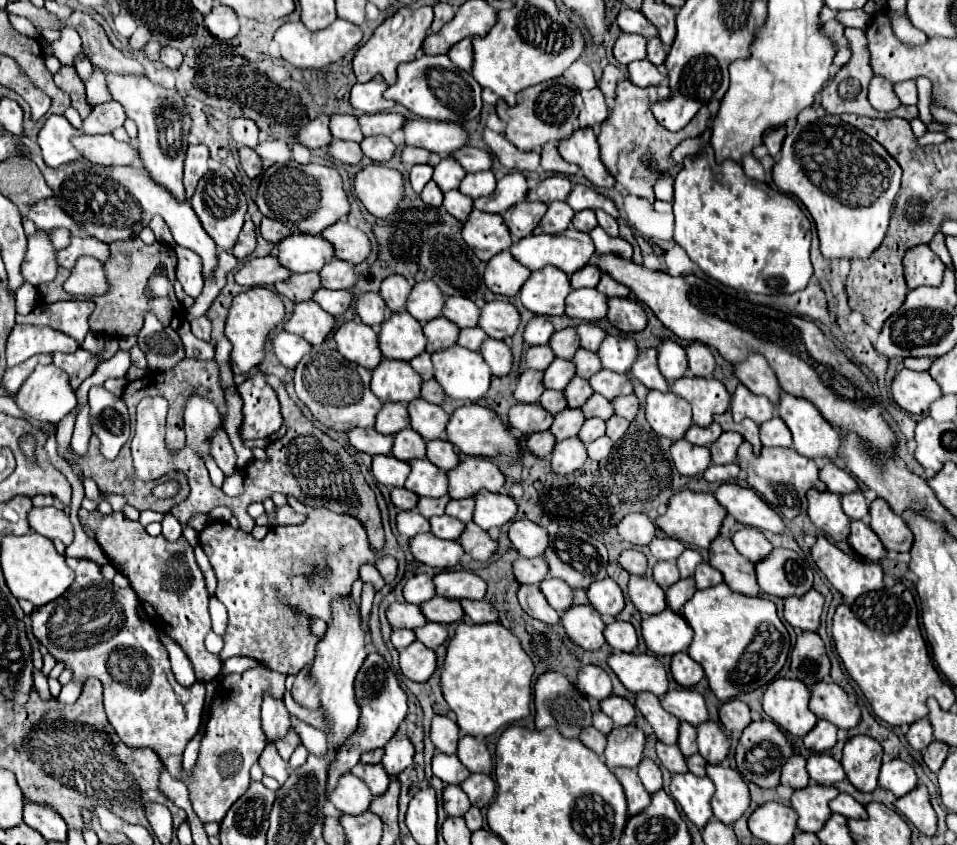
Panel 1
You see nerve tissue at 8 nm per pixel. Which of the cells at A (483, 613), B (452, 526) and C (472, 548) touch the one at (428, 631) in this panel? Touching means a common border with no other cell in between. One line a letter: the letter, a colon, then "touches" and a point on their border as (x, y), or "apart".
A: apart
B: apart
C: apart

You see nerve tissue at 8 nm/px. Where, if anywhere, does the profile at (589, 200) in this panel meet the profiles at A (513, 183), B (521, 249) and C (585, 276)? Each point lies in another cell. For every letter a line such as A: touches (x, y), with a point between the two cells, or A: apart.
A: apart
B: apart
C: apart

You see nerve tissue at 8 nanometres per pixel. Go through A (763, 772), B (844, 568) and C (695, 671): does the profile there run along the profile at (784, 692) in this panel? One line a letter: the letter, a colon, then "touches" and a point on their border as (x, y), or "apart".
A: touches (780, 728)
B: apart
C: apart

